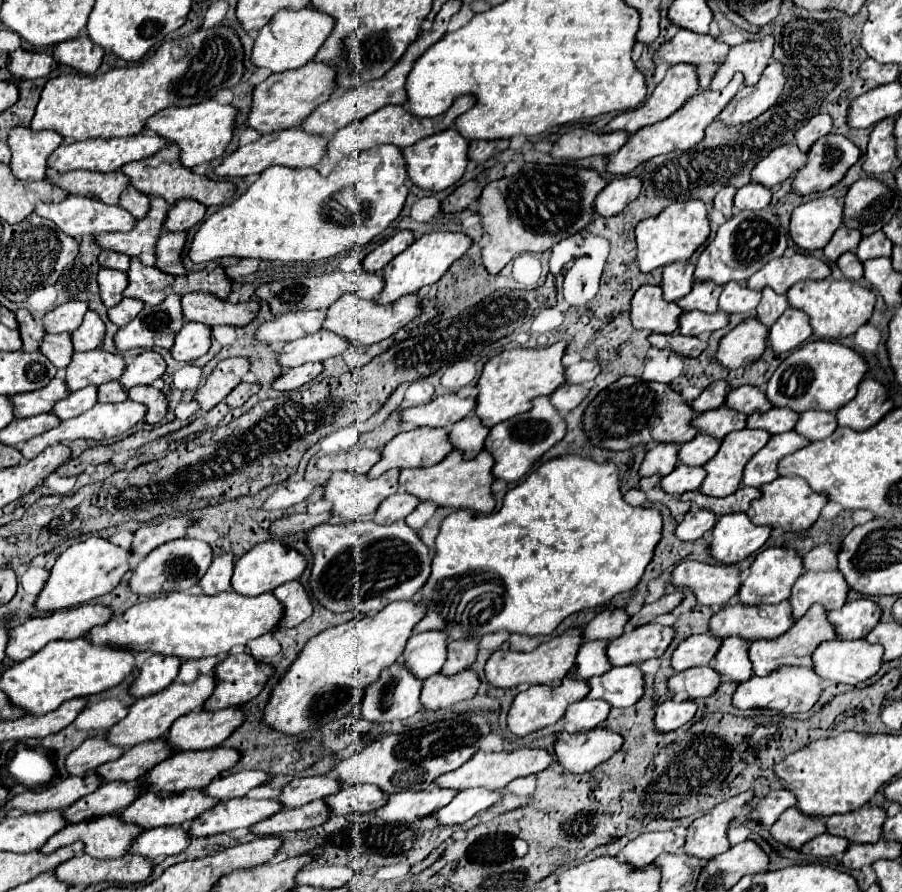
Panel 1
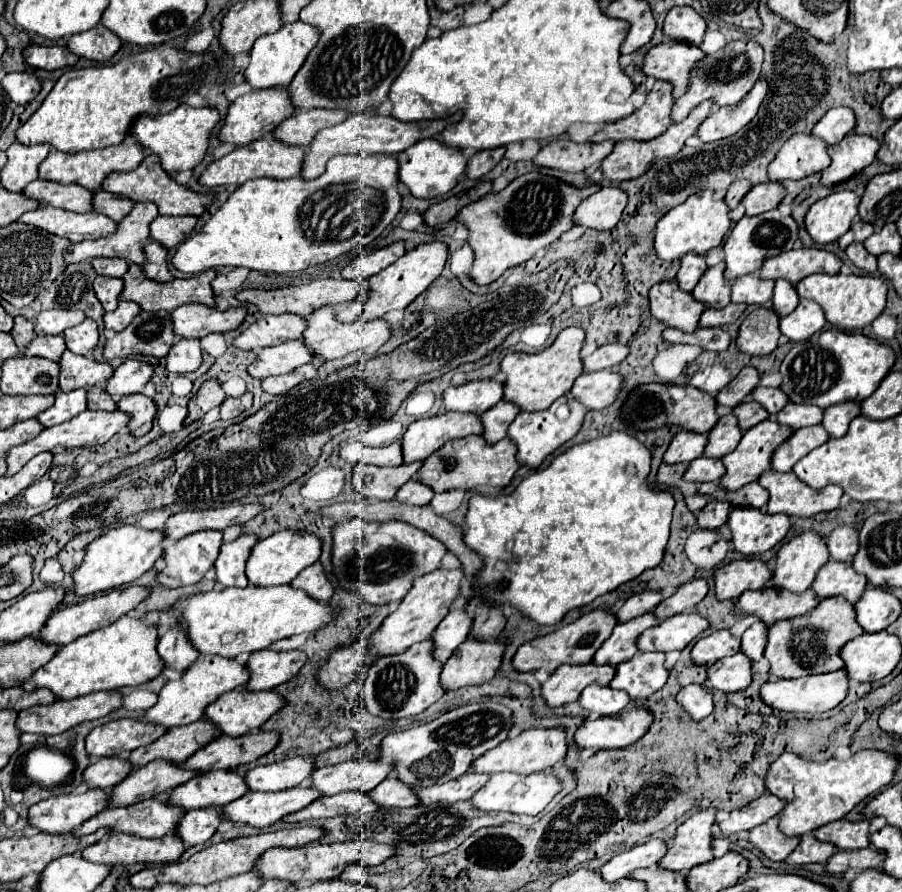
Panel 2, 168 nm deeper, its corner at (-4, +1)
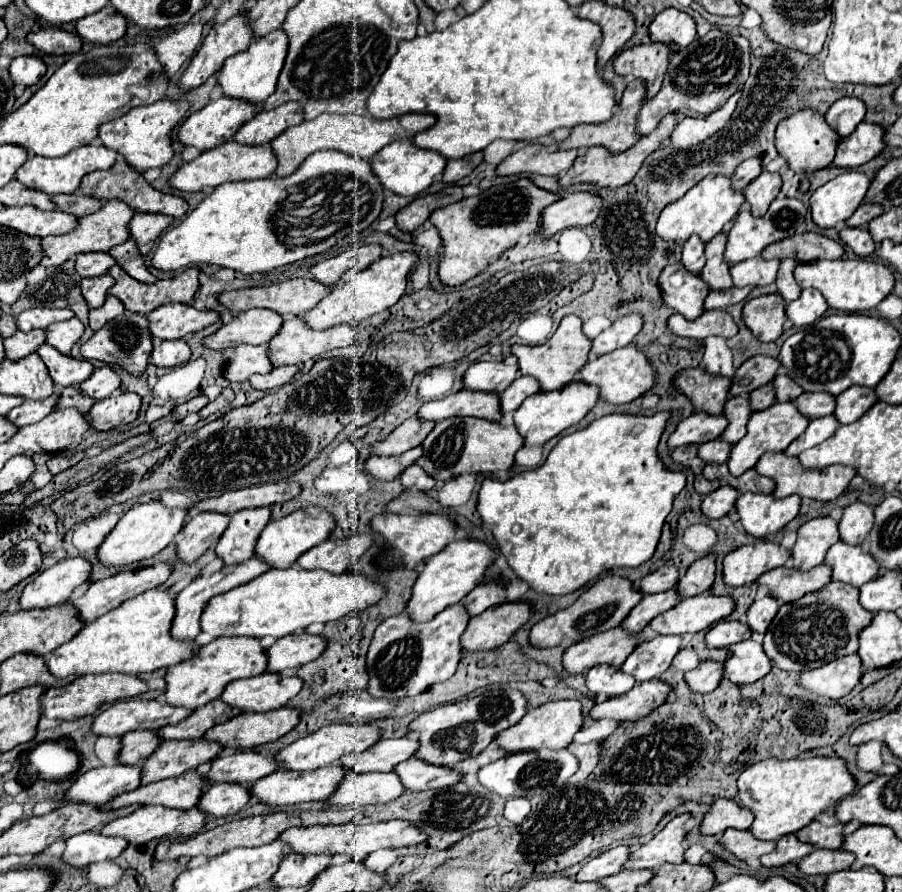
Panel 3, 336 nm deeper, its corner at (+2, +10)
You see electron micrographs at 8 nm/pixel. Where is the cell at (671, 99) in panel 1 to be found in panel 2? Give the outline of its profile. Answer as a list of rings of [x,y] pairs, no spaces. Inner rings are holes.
[[[655,81],[653,89],[647,95],[647,101],[637,113],[605,125],[599,133],[591,137],[591,141],[623,141],[623,139],[635,139],[635,141],[647,141],[663,131],[673,123],[671,109],[675,105],[673,99],[673,85],[669,81]]]

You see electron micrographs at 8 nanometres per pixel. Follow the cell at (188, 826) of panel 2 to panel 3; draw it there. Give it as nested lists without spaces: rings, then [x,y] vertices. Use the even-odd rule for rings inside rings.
[[[213,784],[199,800],[197,808],[201,808],[209,818],[225,818],[229,814],[237,814],[251,798],[249,784]]]

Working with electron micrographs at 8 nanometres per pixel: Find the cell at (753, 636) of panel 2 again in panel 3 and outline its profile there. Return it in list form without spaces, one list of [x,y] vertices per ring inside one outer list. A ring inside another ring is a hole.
[[[765,596],[761,600],[755,600],[751,604],[751,608],[747,610],[747,624],[751,626],[753,632],[765,632],[769,622],[775,618],[775,614],[779,612],[779,600],[773,596]]]

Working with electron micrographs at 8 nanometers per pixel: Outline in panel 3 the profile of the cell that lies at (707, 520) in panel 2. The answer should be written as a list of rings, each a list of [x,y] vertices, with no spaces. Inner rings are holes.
[[[721,486],[715,492],[707,494],[703,500],[703,514],[709,518],[723,518],[729,510],[735,508],[735,500],[739,498],[739,492],[731,486]]]

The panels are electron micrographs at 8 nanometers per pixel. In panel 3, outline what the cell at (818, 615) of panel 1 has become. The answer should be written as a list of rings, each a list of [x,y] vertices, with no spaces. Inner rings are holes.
[[[831,582],[823,590],[807,594],[793,604],[783,604],[765,634],[763,650],[775,666],[787,672],[815,670],[831,660],[857,652],[859,632],[861,628],[867,628],[871,620],[873,614],[859,604],[859,588]]]

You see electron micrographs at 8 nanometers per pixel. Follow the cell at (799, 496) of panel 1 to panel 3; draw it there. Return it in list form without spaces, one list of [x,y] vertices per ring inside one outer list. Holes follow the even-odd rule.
[[[765,452],[759,458],[755,470],[777,482],[777,488],[773,492],[773,496],[777,496],[777,498],[785,498],[789,494],[799,494],[803,498],[815,498],[815,500],[823,500],[823,502],[835,500],[857,474],[855,468],[841,466],[841,464],[833,464],[823,470],[805,470],[795,456],[787,456],[785,452]]]

